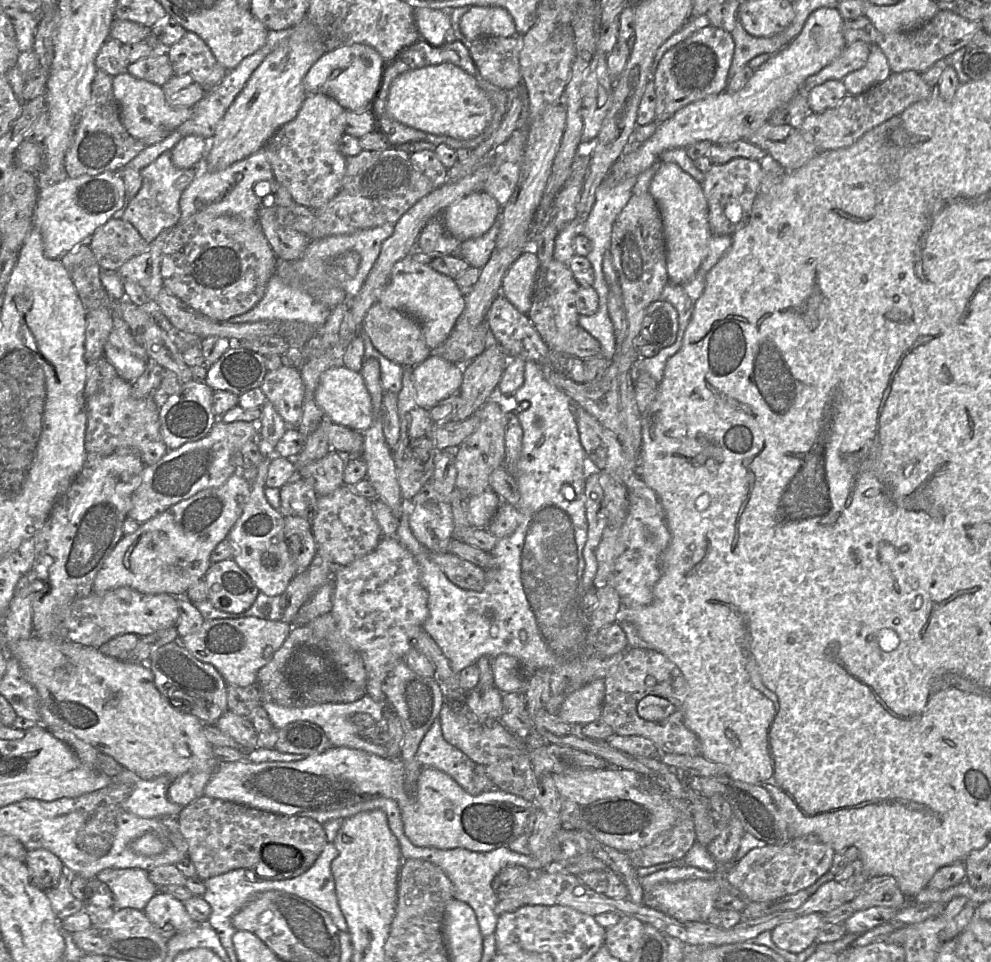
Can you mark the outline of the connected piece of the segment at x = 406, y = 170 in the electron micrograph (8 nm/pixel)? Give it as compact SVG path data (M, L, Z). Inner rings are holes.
M392 145L381 151L362 150L356 156L346 157L342 186L336 196L326 205L314 210L316 218L309 239L318 240L333 235L350 234L386 223L396 223L411 207L436 188L431 179L412 165L409 154L404 150Z

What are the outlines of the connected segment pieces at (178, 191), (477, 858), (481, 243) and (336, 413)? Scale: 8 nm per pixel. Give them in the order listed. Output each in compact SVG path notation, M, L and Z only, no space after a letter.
M171 151L163 153L155 161L141 170L142 185L132 198L121 219L130 222L148 243L151 243L162 231L169 230L180 221L180 199L182 193L195 177L195 167L177 168L171 157Z
M368 798L358 804L330 812L306 812L297 816L306 816L324 825L334 819L346 819L360 812L381 810L388 820L391 832L398 840L400 853L403 859L422 859L440 867L453 884L454 898L468 904L474 911L482 937L494 934L498 916L495 914L495 907L498 903L497 892L492 888L492 881L500 870L507 866L522 866L531 872L538 873L541 868L539 862L531 856L512 852L506 847L497 848L488 852L474 852L464 848L437 849L431 847L417 847L405 836L403 823L398 805L392 799Z
M500 208L494 224L485 234L462 241L459 254L470 266L481 269L489 261L493 250L496 248L496 238L500 228L499 215L501 211L502 208Z
M345 366L326 370L320 377L315 391L315 401L329 421L358 432L365 432L373 422L374 411L371 396L360 372Z

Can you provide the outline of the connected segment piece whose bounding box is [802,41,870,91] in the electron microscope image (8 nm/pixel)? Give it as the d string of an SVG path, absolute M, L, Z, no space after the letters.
M856 41L846 45L842 53L819 72L809 76L803 83L802 89L808 91L814 86L828 80L842 80L847 74L865 66L870 51L870 45Z

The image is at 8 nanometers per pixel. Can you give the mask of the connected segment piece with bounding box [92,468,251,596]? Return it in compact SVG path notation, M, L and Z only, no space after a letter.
M237 468L223 485L204 489L192 497L180 501L161 514L153 517L129 535L124 535L97 572L92 591L101 594L120 587L129 587L144 594L166 593L173 596L186 595L189 587L203 579L212 564L210 555L241 516L249 498L251 484L242 476L243 469Z

